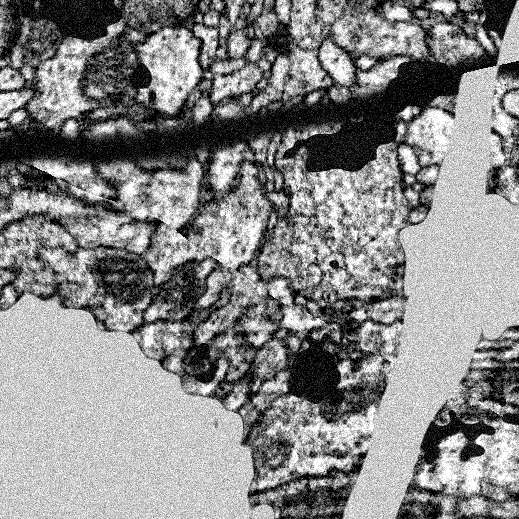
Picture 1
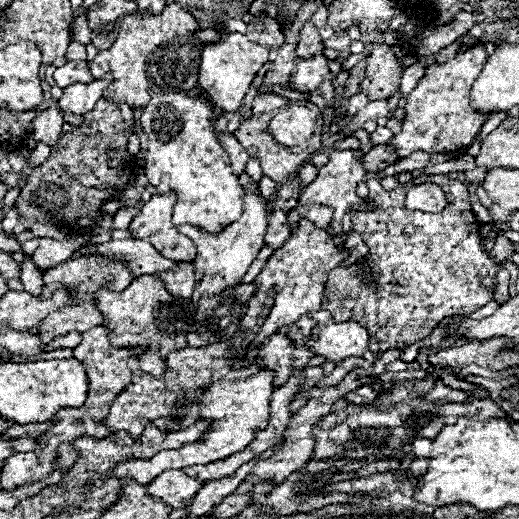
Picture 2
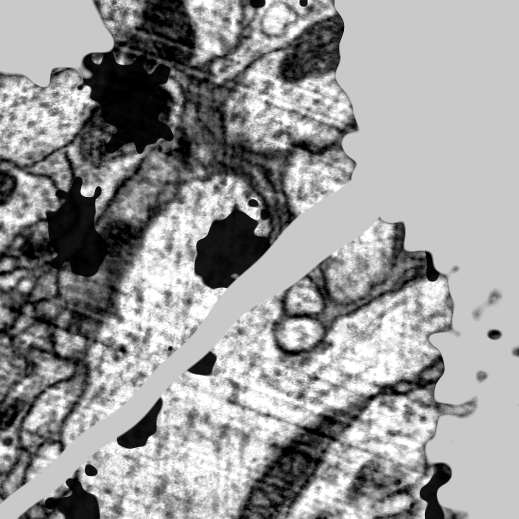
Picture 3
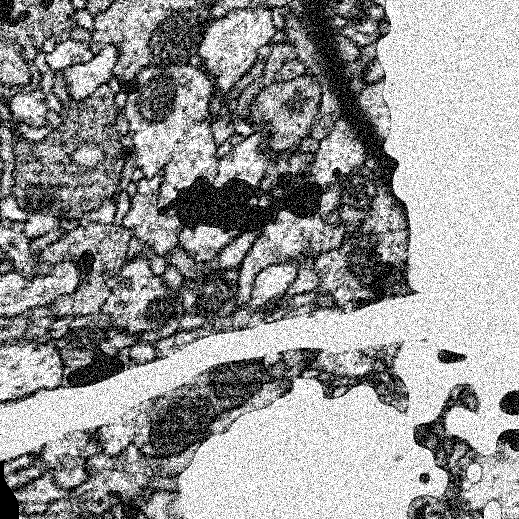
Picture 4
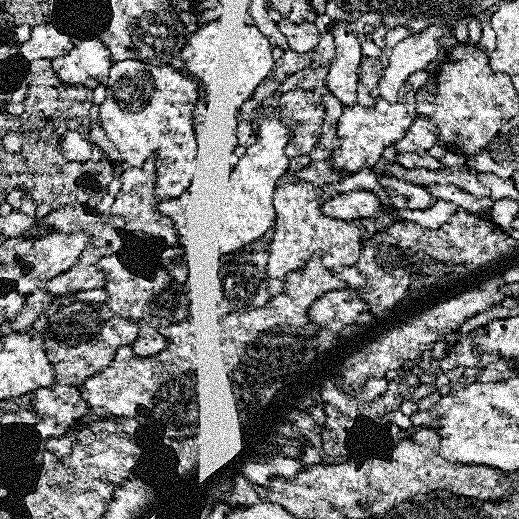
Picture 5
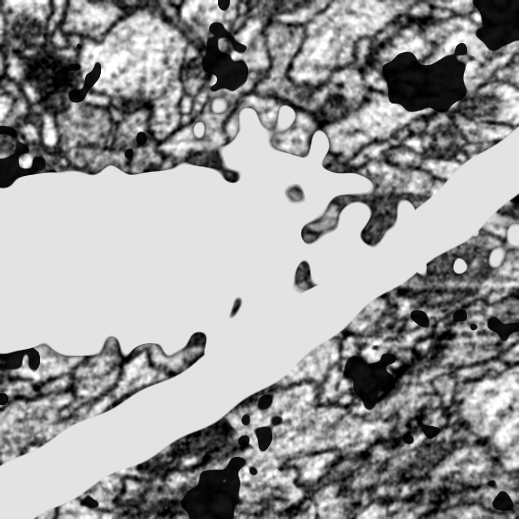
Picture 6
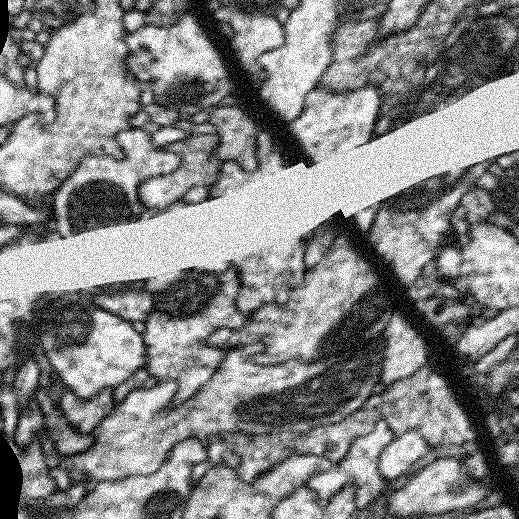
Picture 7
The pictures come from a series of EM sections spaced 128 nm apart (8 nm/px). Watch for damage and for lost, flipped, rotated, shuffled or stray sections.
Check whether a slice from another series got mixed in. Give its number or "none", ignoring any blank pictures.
3

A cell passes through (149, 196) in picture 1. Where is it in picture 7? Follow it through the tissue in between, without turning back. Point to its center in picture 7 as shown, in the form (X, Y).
(299, 64)

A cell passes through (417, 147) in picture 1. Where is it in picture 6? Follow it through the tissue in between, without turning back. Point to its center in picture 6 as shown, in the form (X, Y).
(495, 102)

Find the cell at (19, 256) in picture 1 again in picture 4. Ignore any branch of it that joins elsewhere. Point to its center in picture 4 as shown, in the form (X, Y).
(106, 249)

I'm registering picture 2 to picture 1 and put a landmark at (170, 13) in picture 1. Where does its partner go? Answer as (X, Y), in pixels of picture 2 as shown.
(226, 20)

